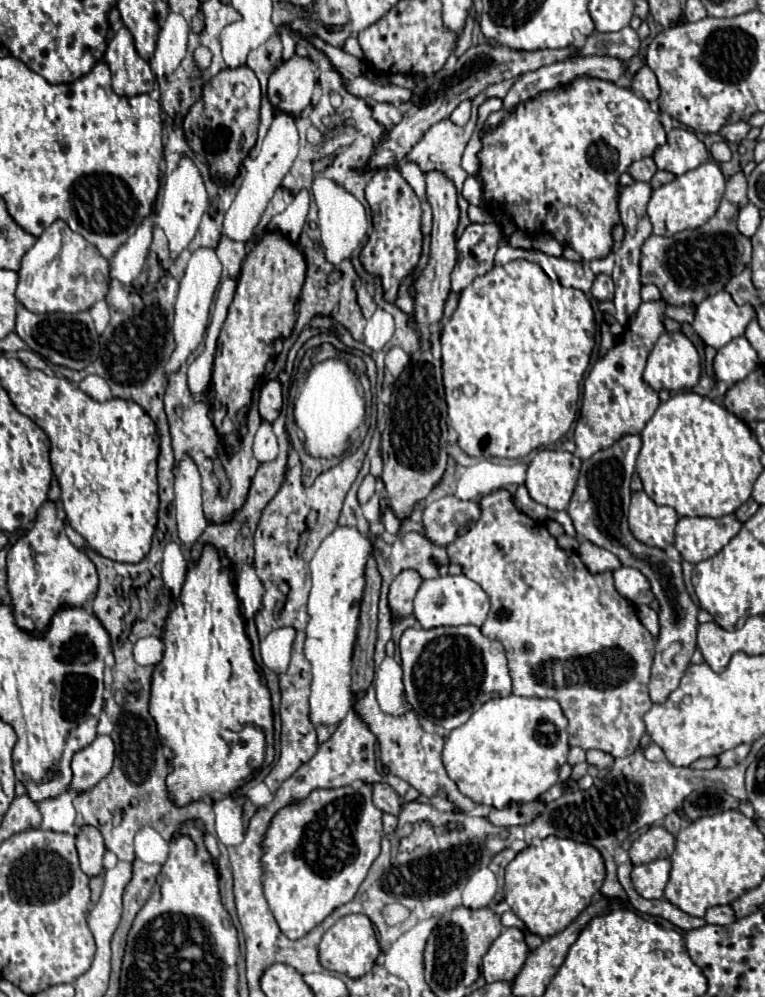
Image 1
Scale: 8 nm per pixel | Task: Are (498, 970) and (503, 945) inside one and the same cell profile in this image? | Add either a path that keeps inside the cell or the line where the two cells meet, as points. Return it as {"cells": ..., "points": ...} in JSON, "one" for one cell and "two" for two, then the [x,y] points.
{"cells":"one","points":[[503,957]]}

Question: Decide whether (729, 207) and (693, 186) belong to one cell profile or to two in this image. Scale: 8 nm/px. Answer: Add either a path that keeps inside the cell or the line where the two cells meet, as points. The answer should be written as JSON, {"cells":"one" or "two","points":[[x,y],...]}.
{"cells":"two","points":[[653,235],[675,236],[683,231],[697,230],[700,226],[706,224],[718,211],[727,186],[727,179]]}

